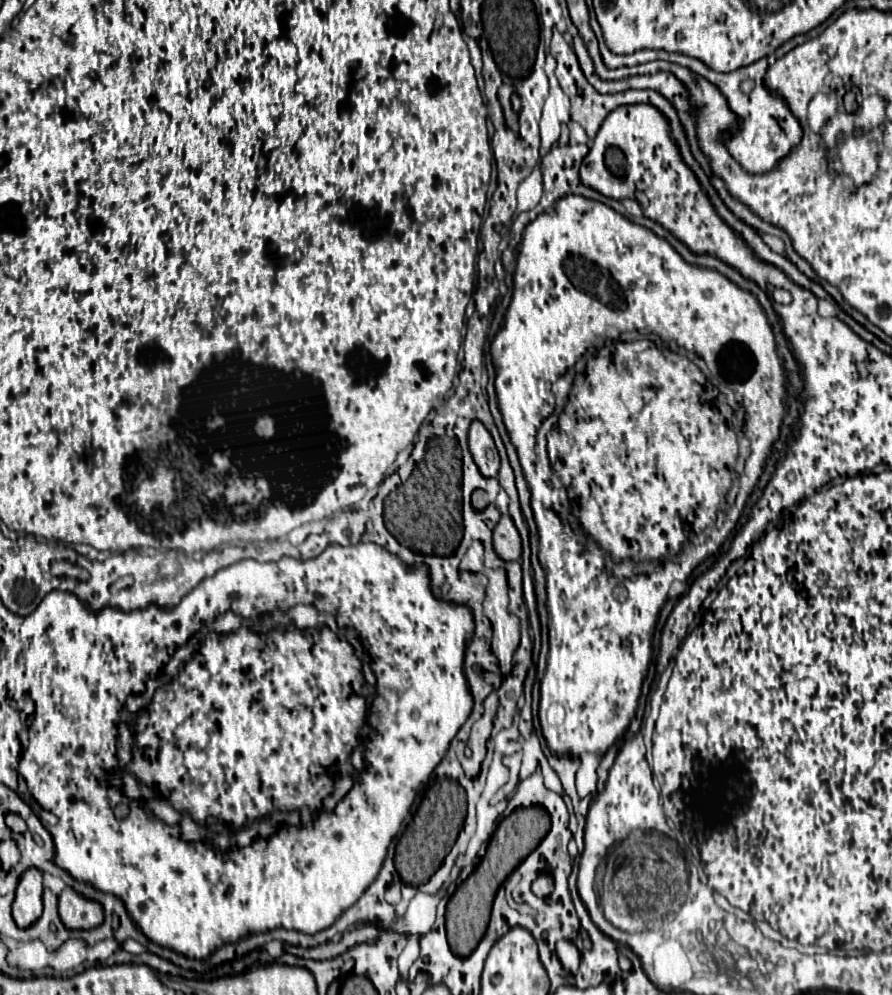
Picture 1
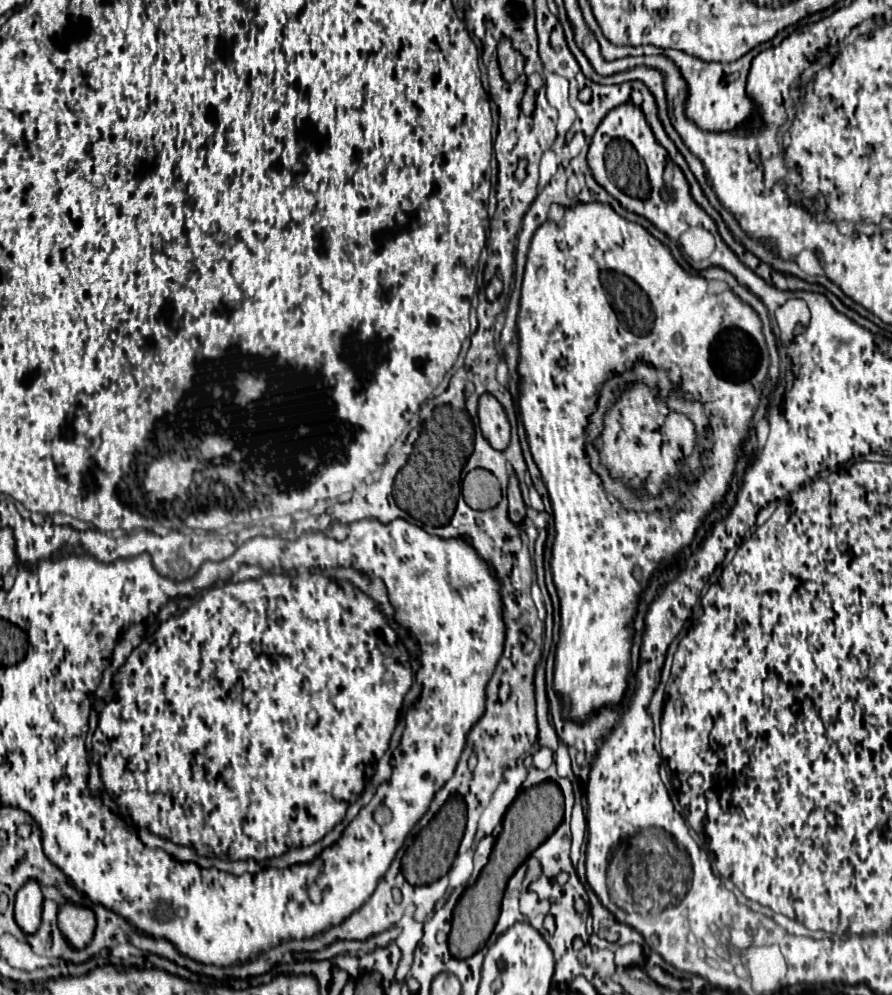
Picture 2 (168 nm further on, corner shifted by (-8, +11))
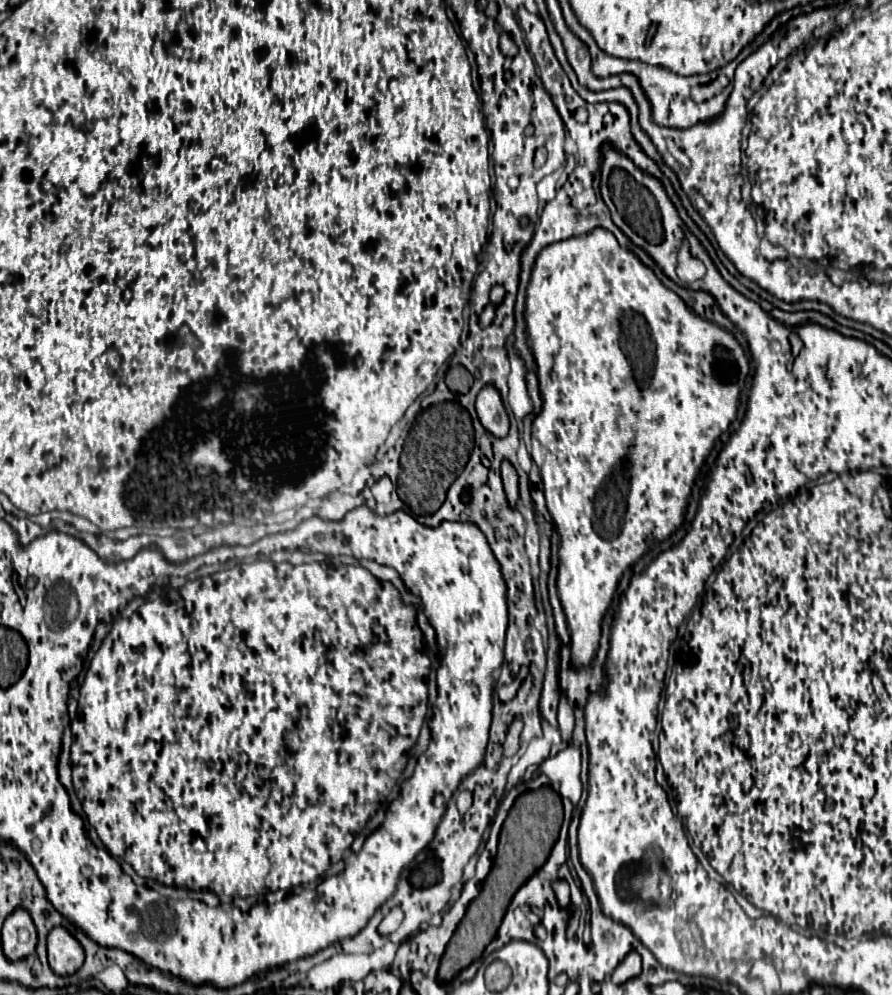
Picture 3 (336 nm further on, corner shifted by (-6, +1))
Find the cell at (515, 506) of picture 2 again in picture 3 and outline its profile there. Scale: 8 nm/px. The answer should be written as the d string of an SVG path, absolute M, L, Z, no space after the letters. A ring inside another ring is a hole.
M508 460L502 462L502 482L504 482L508 502L516 504L516 500L518 500L518 474Z

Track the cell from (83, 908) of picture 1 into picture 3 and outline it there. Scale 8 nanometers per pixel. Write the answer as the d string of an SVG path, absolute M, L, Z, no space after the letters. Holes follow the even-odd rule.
M62 926L48 934L48 962L58 976L74 974L84 962L84 950L80 942Z

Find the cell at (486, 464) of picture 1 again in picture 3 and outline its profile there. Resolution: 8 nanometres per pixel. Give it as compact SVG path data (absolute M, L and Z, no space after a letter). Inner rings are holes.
M492 384L484 386L478 392L478 396L476 396L476 412L478 412L478 418L480 418L482 426L488 432L492 432L498 438L504 438L508 434L508 428L510 428L508 414L506 414L506 408L502 404L500 392Z

